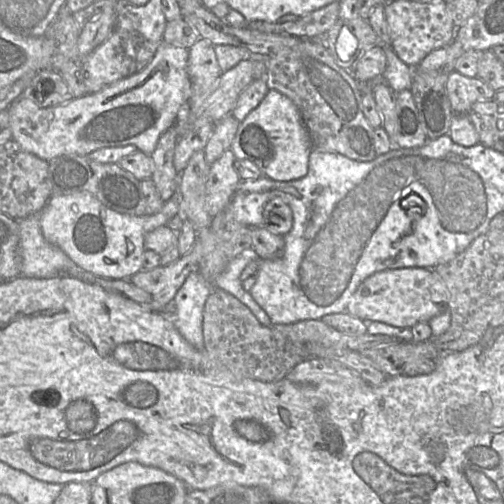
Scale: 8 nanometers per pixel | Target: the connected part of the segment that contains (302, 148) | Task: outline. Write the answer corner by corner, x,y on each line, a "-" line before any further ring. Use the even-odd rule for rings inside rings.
269,89
262,102
239,123
230,150
236,159
254,163
262,175
275,181
290,181
308,172
313,149
311,137
296,105
279,91

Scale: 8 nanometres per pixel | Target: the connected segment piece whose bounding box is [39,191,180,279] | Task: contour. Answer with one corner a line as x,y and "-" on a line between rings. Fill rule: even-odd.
178,191
175,193
175,199
166,201
160,212
145,216
132,216
116,212
103,205
91,193
79,192
68,195
52,195
39,212
39,220
44,238
63,250
80,268
97,276
122,279
130,278
143,269
146,234
157,227
167,225
168,221
179,213
179,210

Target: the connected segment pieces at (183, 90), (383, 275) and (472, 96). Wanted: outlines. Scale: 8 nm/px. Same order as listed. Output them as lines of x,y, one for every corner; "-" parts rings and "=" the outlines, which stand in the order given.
162,41
157,52
143,70
113,82
96,93
87,93
83,97
48,108
38,108
32,102
21,97
7,109
9,114
12,140
21,148
47,162
63,155
85,156
100,148
132,145
138,151
151,155
160,136
172,127
182,106
191,94
191,81
187,72
189,49
180,48
=
405,267
377,272
364,280
349,300
348,314
363,321
376,321
399,328
428,322
448,308
449,291
432,268
=
457,71
449,73
446,91
455,114
466,114
478,101
494,98
495,90
478,77
467,77

